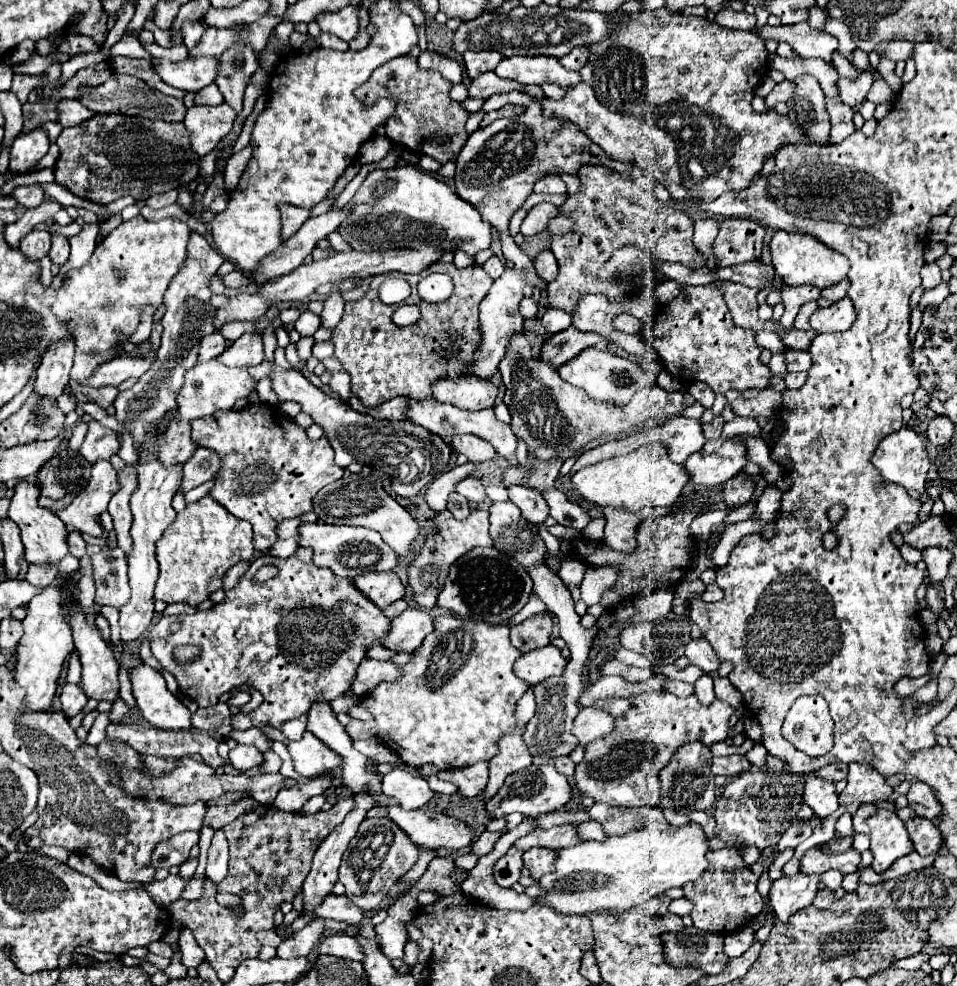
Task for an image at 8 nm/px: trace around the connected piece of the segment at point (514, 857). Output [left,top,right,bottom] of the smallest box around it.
[494,848,522,888]

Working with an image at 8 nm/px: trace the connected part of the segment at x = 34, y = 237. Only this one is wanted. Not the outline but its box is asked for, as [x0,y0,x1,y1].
[20,228,50,260]

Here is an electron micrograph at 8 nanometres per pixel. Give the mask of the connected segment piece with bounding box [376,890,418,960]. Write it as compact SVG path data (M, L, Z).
M406 890L388 906L386 920L376 926L380 948L390 960L402 958L404 944L408 942L406 924L414 918L416 908L418 908L416 898L410 894L410 890Z

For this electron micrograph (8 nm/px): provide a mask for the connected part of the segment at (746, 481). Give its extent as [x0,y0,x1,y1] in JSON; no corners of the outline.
[724,472,756,506]

